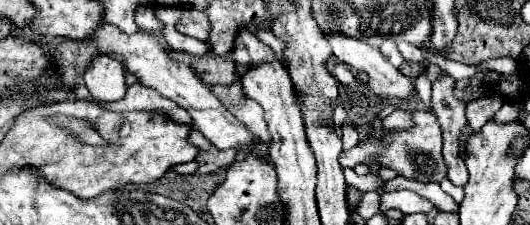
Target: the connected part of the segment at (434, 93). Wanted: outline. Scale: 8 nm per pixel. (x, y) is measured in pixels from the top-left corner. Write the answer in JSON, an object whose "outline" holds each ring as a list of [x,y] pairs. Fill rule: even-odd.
{"outline":[[[441,73],[437,81],[433,81],[431,87],[431,103],[433,111],[443,127],[443,157],[449,167],[449,181],[453,185],[465,187],[467,183],[467,167],[457,165],[457,161],[463,161],[459,157],[459,131],[467,125],[465,119],[465,103],[453,95],[455,79],[449,73]]]}

